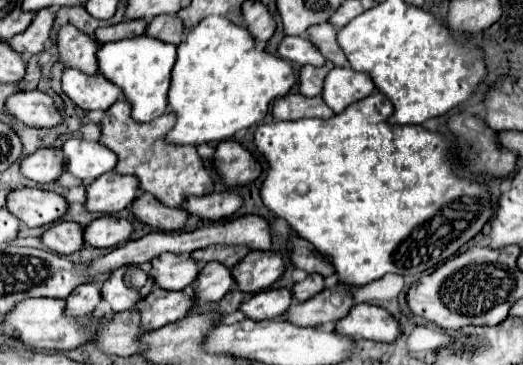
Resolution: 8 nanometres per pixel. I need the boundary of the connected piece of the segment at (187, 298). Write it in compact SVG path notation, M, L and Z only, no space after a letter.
M155 287L151 295L137 303L137 307L141 313L143 331L153 331L187 317L195 307L195 293L193 287L185 287L183 291L167 291Z

